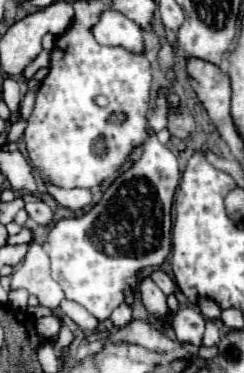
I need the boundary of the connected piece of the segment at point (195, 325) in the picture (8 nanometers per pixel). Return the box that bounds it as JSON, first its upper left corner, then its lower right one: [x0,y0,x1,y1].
[173,305,205,345]

